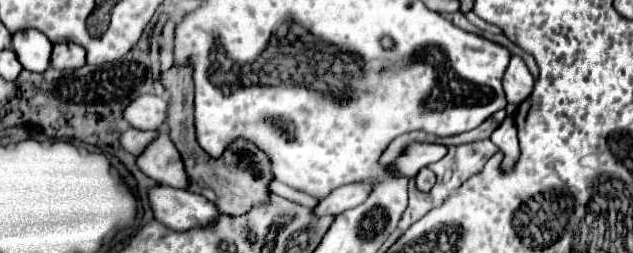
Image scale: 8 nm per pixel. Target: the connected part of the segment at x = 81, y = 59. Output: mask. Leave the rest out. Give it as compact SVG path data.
M64 42L56 44L52 50L52 66L56 70L66 70L66 68L80 68L86 62L86 52L78 44Z

